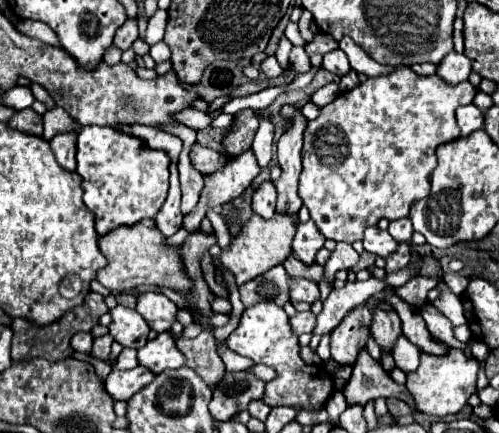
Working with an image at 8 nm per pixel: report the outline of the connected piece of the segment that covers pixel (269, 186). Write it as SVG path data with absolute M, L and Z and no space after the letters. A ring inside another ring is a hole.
M264 181L252 197L252 209L254 213L258 213L260 217L268 219L274 215L276 211L276 187L272 181Z

